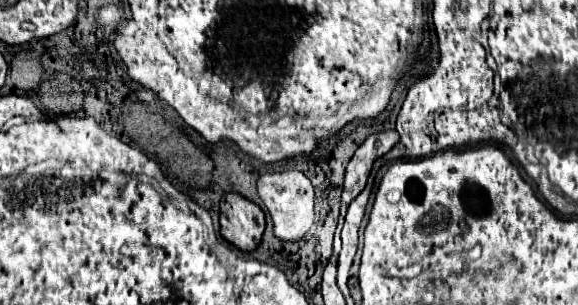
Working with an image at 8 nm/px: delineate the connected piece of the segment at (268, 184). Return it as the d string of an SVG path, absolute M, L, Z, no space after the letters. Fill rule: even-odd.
M299 170L285 172L265 172L257 180L257 190L261 202L267 206L273 218L273 232L283 242L299 242L315 224L313 214L313 186L309 178Z

